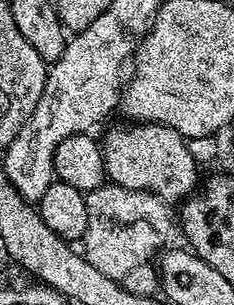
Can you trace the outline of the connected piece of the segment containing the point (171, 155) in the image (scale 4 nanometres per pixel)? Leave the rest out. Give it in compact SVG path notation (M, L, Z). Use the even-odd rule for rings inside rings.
M135 122L112 128L102 138L102 156L105 159L107 180L126 190L148 190L149 193L174 205L197 188L199 164L192 157L187 138L167 125Z

